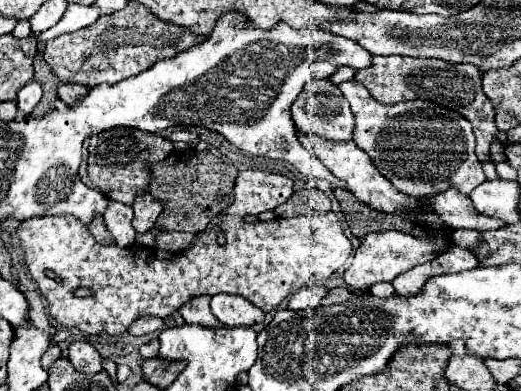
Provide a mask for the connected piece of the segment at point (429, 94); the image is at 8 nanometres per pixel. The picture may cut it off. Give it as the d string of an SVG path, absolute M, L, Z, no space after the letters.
M373 55L373 63L367 69L359 69L355 73L355 79L359 79L379 103L399 103L403 99L429 99L433 103L445 105L449 109L455 109L461 113L471 125L473 133L477 137L477 157L481 163L489 161L489 147L495 139L495 133L499 133L495 125L495 111L491 101L485 97L481 89L481 73L473 65L453 65L441 59L413 59L413 57L379 57Z

